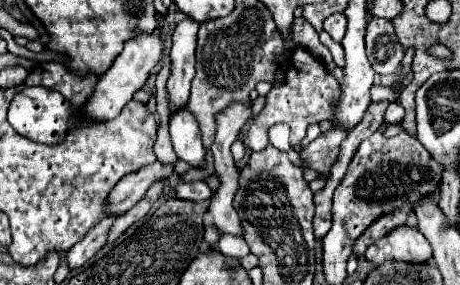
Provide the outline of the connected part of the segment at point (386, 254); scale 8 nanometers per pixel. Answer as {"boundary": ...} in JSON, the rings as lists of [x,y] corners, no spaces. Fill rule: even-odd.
{"boundary":[[[407,225],[395,229],[391,235],[379,239],[371,249],[367,249],[365,259],[375,267],[385,261],[399,263],[427,263],[433,257],[429,241],[419,229],[407,229]]]}

